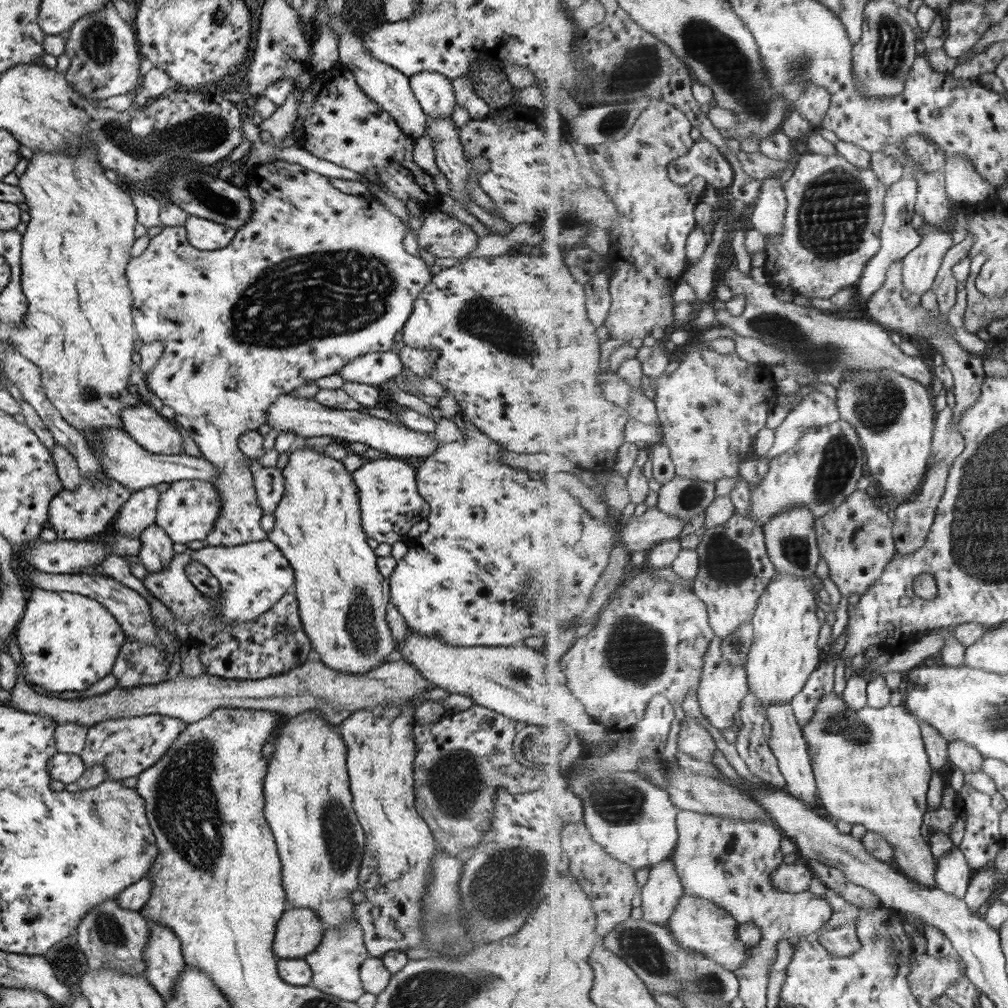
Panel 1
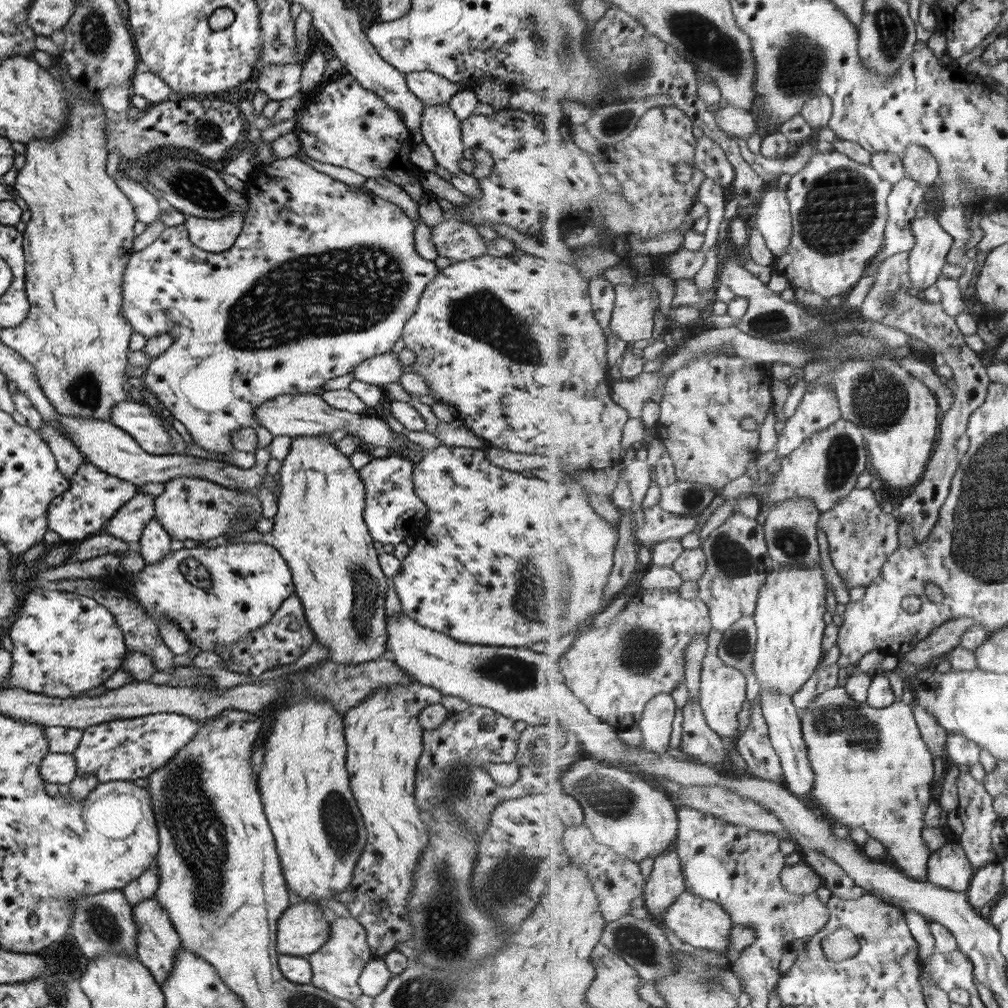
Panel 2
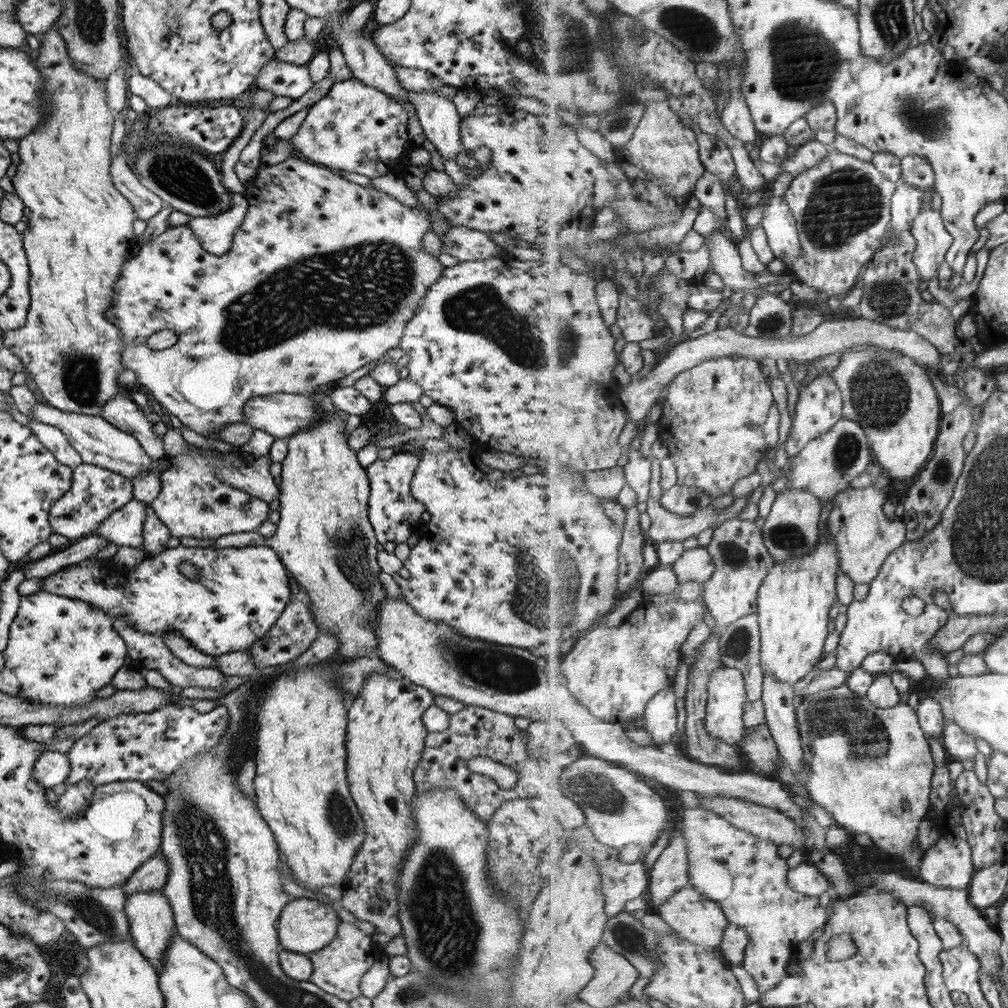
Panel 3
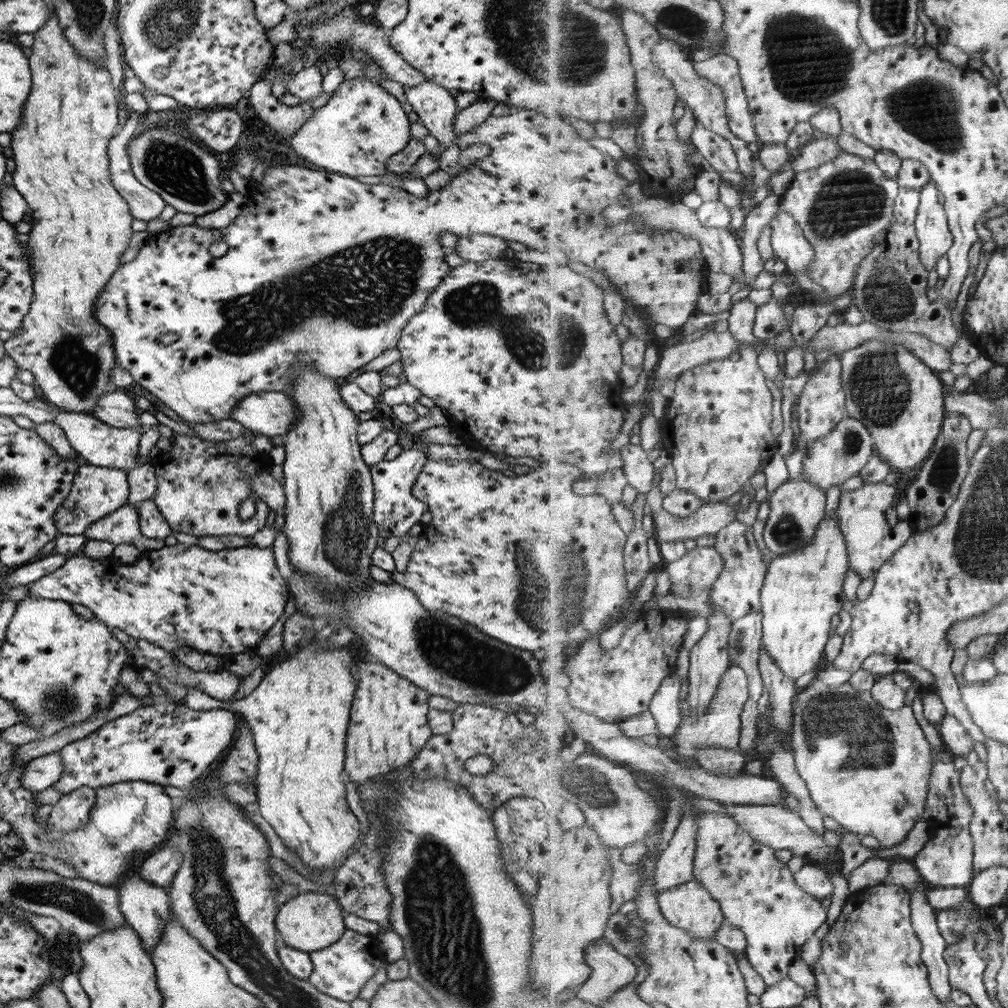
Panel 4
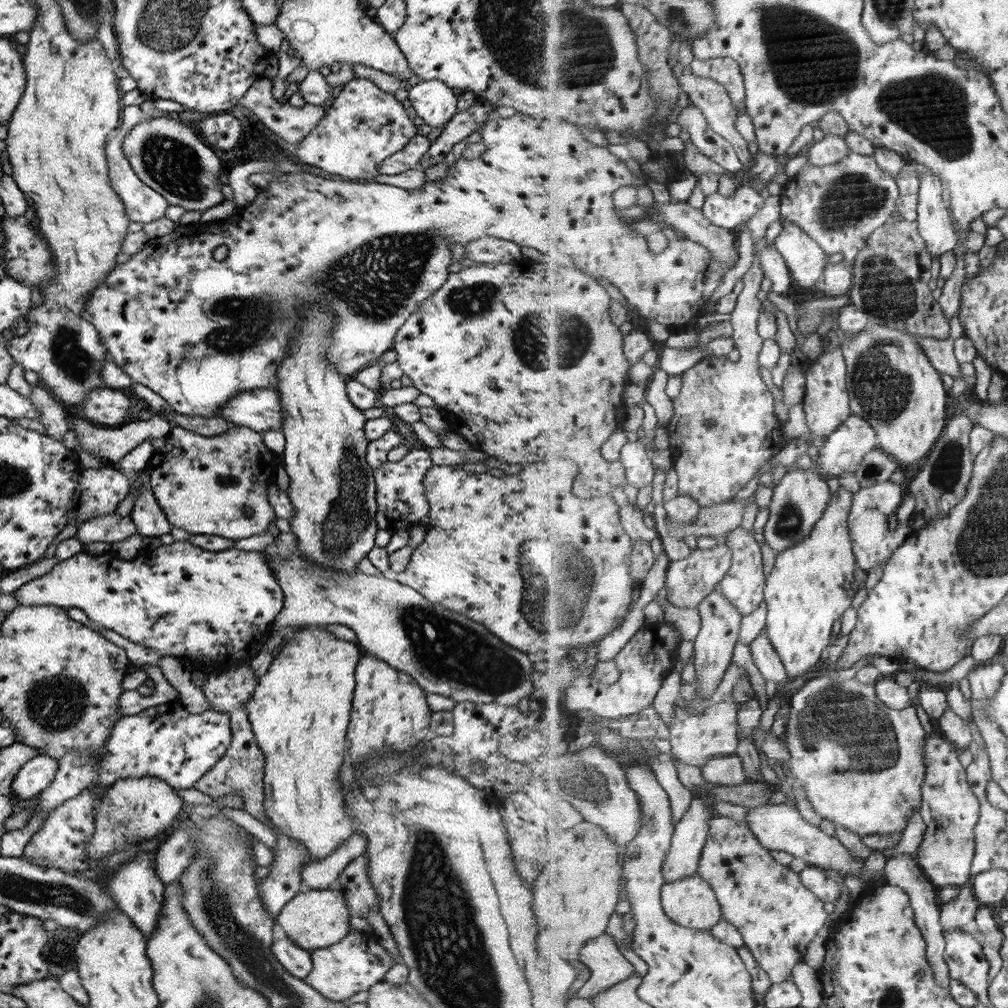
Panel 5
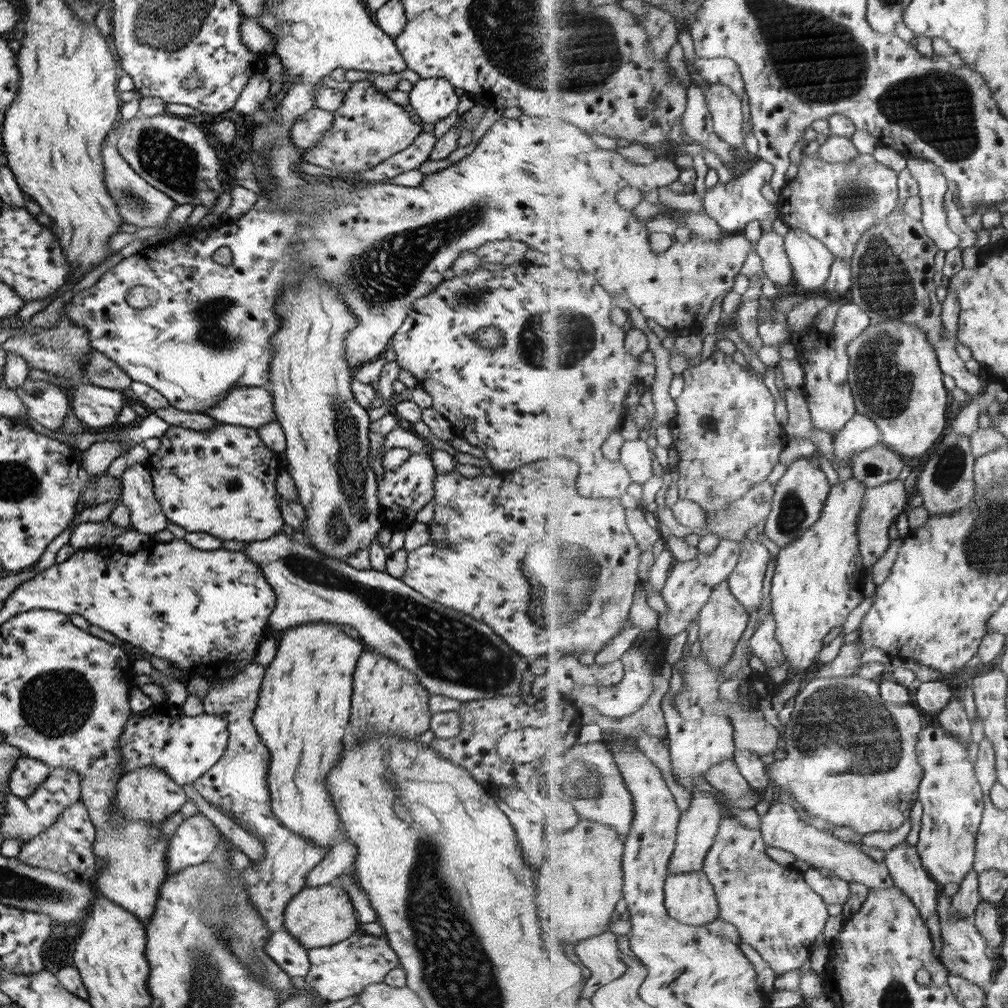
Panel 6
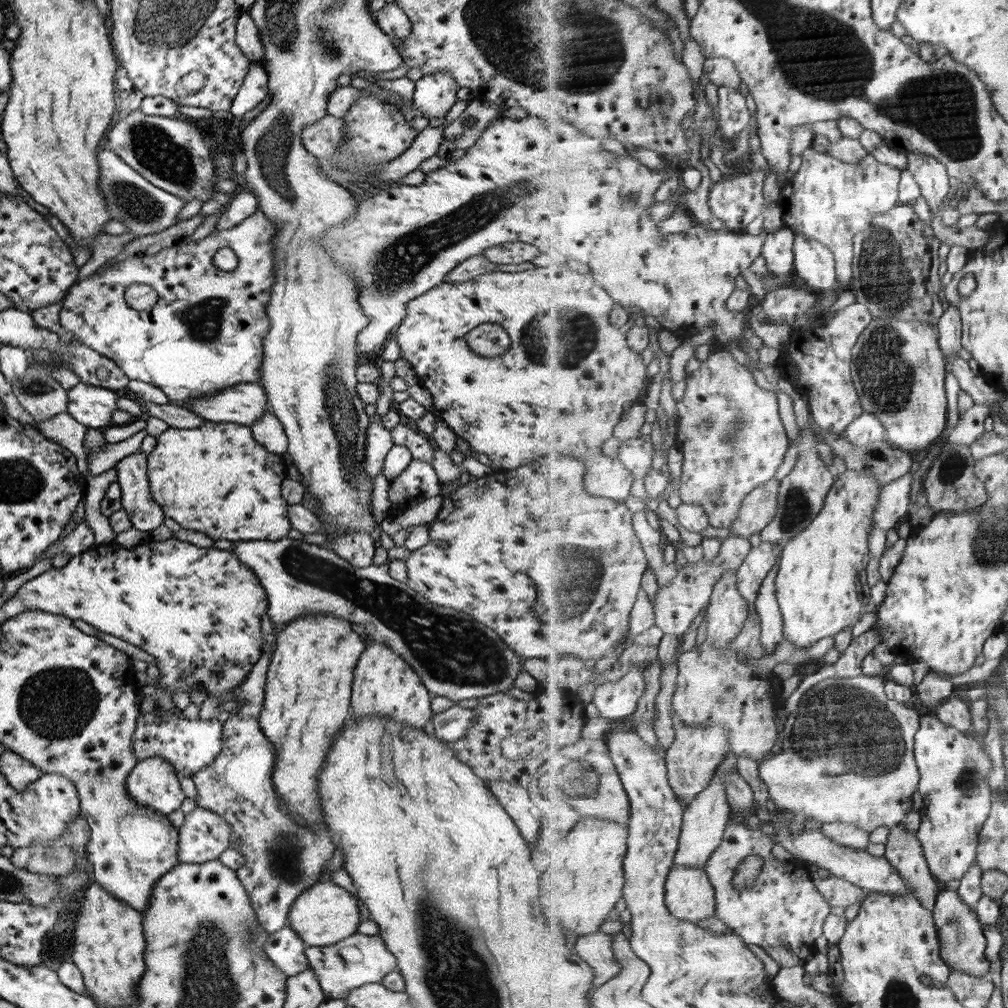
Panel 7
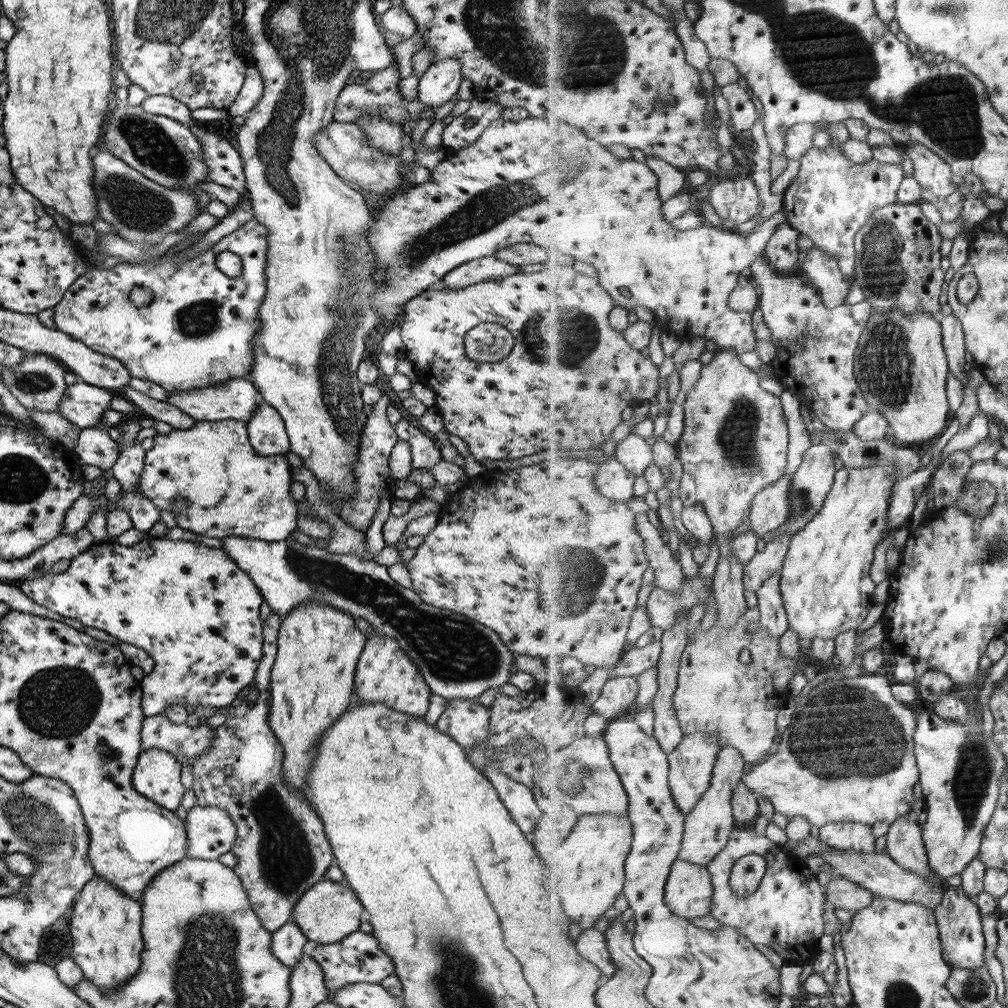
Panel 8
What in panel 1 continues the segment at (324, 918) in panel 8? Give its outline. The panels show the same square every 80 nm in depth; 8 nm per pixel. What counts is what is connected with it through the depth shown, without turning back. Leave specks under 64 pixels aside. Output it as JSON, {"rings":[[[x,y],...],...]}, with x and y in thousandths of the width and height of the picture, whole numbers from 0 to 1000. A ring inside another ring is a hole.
{"rings":[[[285,900],[274,916],[270,943],[277,951],[299,951],[317,936],[322,925],[309,902]]]}

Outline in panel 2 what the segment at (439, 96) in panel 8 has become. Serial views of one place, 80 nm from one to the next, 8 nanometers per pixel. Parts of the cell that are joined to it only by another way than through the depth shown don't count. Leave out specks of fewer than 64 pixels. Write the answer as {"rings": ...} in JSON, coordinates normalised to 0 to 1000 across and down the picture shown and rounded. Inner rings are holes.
{"rings":[[[422,104],[416,120],[419,141],[431,155],[434,164],[444,169],[446,173],[457,170],[455,160],[463,154],[456,138],[456,121],[445,104]]]}

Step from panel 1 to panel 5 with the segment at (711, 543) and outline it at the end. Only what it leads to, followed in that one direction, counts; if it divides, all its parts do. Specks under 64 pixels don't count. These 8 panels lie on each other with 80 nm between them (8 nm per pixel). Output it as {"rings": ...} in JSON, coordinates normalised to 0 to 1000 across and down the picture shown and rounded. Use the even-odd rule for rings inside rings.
{"rings":[[[735,523],[716,536],[727,545],[728,553],[723,567],[711,584],[731,601],[735,609],[738,609],[738,611],[745,609],[755,601],[755,597],[759,596],[760,574],[759,565],[757,565],[755,541],[749,536],[747,527],[741,527]]]}

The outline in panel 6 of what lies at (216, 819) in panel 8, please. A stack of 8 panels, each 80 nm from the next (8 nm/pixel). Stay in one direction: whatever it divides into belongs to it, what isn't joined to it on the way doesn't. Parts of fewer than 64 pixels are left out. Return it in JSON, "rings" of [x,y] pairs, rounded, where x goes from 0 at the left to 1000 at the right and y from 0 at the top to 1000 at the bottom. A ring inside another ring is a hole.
{"rings":[[[199,807],[182,812],[167,832],[164,869],[176,867],[182,860],[201,856],[219,834],[218,825]]]}

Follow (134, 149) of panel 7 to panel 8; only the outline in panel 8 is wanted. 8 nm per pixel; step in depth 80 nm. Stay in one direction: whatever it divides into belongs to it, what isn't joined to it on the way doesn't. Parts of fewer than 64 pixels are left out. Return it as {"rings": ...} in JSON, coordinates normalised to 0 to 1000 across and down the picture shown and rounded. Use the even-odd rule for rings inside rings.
{"rings":[[[128,103],[114,106],[105,118],[103,149],[162,187],[189,188],[191,192],[199,192],[195,182],[203,181],[205,166],[198,156],[197,140],[188,127],[168,116],[146,113],[139,105]]]}

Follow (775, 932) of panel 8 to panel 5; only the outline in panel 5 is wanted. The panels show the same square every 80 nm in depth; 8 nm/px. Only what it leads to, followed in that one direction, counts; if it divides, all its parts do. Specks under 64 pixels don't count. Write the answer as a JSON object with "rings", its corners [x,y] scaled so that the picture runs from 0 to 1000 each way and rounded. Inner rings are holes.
{"rings":[[[713,808],[704,813],[703,831],[692,868],[705,877],[718,912],[733,921],[739,938],[766,976],[784,970],[789,958],[798,954],[801,938],[822,916],[818,895],[797,879],[793,866],[773,857],[737,814]]]}

